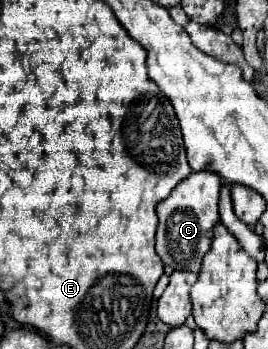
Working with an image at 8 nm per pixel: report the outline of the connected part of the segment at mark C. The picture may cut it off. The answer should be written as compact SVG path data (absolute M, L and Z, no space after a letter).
M193 172L157 206L159 226L157 226L157 254L173 270L187 270L199 274L203 256L209 252L213 240L213 228L219 224L219 188L221 178L215 172Z

